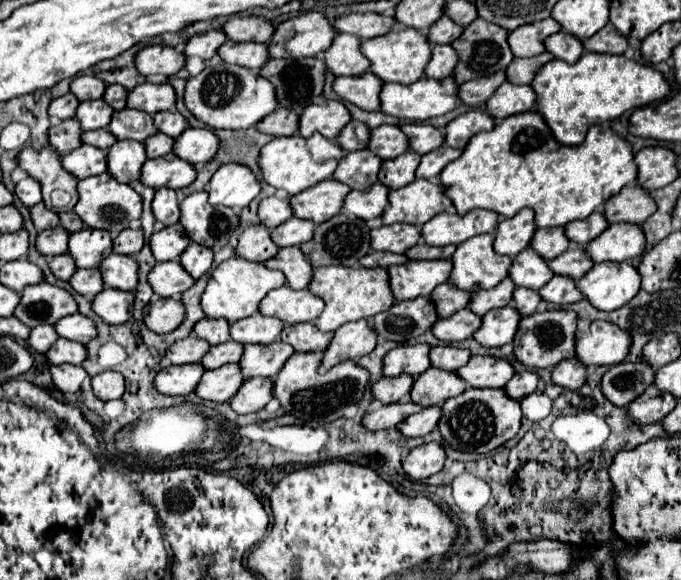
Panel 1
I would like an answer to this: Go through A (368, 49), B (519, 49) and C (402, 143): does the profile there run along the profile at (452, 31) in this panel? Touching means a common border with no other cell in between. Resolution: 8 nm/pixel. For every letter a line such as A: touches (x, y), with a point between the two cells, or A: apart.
A: touches (428, 39)
B: apart
C: apart

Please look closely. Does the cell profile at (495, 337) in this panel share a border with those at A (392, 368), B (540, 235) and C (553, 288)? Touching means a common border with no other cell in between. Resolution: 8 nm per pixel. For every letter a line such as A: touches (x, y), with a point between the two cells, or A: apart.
A: apart
B: apart
C: apart

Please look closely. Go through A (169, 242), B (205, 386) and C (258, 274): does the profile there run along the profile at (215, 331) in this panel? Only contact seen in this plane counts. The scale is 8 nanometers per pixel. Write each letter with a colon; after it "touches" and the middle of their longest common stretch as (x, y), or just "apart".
A: apart
B: apart
C: touches (217, 318)

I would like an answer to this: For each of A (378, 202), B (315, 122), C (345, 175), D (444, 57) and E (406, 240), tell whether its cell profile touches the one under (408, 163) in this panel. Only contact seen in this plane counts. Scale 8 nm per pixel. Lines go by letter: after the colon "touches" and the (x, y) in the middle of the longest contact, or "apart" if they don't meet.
A: touches (384, 184)
B: apart
C: touches (379, 171)
D: apart
E: apart

